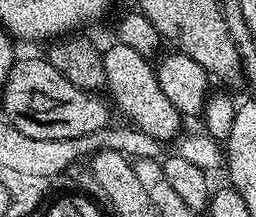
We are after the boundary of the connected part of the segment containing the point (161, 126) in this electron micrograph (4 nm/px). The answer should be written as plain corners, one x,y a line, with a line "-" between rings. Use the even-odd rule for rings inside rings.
113,42
111,46
103,50
103,69
106,72
106,91
112,95
117,107
128,117
137,130
150,137
154,137
161,143
171,142
181,132
180,123
182,116
174,105
167,100
166,93
158,84
153,64
140,53
128,45

